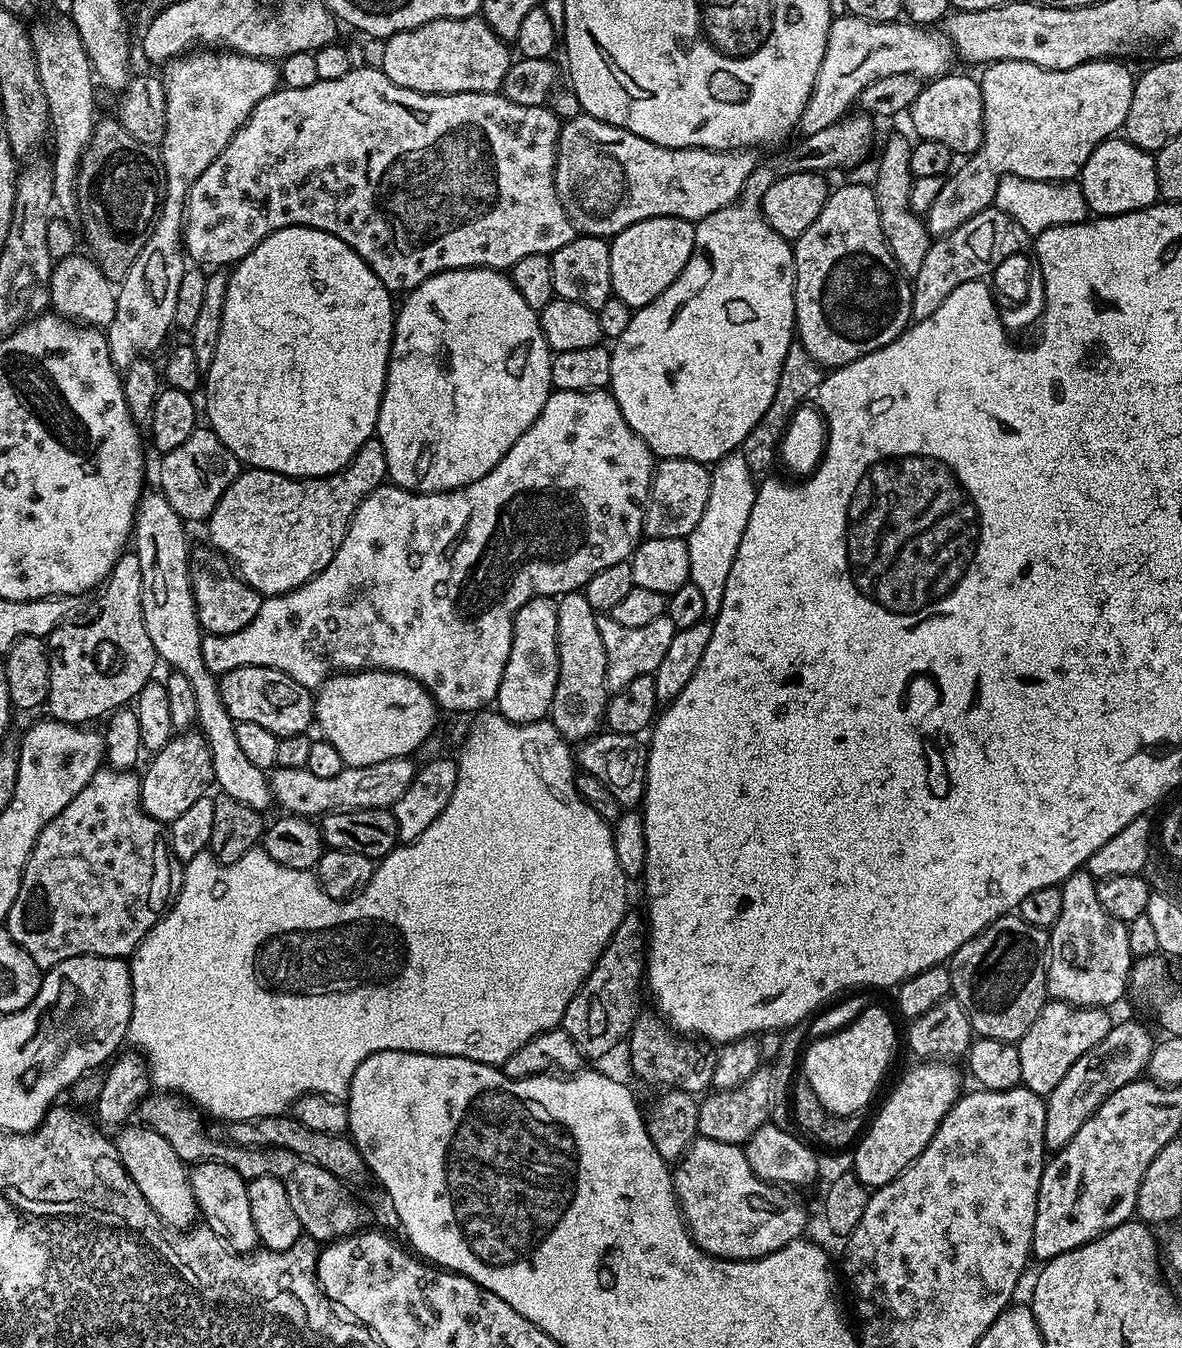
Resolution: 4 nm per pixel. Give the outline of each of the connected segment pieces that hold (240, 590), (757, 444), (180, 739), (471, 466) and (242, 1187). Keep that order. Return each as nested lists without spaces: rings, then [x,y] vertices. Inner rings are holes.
[[[208,546],[203,547],[190,559],[190,583],[196,599],[198,622],[205,633],[213,636],[234,634],[254,622],[254,614],[258,614],[262,597],[240,579],[221,553]]]
[[[799,342],[791,344],[786,354],[786,362],[782,362],[782,374],[778,378],[778,390],[774,394],[774,402],[770,402],[766,414],[762,414],[758,426],[754,426],[754,430],[750,430],[750,434],[746,434],[742,445],[746,466],[750,466],[753,476],[757,478],[767,477],[771,473],[768,471],[774,466],[777,467],[780,441],[784,436],[788,421],[797,408],[809,399],[810,393],[820,385],[821,379],[820,364],[814,362],[814,358],[810,358],[810,354],[806,354],[806,350]]]
[[[188,730],[183,734],[173,735],[171,742],[149,760],[152,761],[149,762],[148,769],[140,776],[140,805],[144,807],[147,816],[153,816],[158,821],[170,822],[178,818],[178,814],[183,814],[192,803],[198,802],[198,798],[209,791],[208,787],[213,787],[214,762],[210,758],[210,746],[199,731]]]
[[[451,268],[426,278],[407,293],[407,296],[412,299],[412,304],[408,304],[408,308],[400,308],[404,311],[404,316],[396,316],[396,321],[399,324],[436,324],[436,328],[432,328],[432,332],[436,332],[436,340],[444,340],[444,348],[452,348],[452,352],[404,352],[401,356],[395,357],[394,378],[389,379],[386,385],[386,399],[380,404],[375,435],[382,442],[382,450],[386,450],[387,479],[391,483],[405,488],[408,492],[452,492],[456,488],[464,488],[467,484],[478,482],[478,478],[490,474],[490,470],[494,470],[494,466],[502,462],[510,446],[514,446],[514,442],[518,442],[518,438],[522,438],[522,434],[530,430],[538,414],[542,414],[542,406],[546,406],[549,394],[554,391],[550,378],[554,353],[542,334],[539,315],[530,306],[526,306],[526,298],[518,294],[511,279],[503,271],[494,268]],[[407,400],[412,400],[416,412],[408,412]]]
[[[205,1160],[193,1167],[190,1181],[194,1198],[203,1223],[213,1234],[227,1244],[233,1252],[251,1254],[257,1251],[260,1239],[254,1230],[254,1218],[250,1218],[250,1198],[248,1181],[243,1180],[229,1164],[215,1160]]]

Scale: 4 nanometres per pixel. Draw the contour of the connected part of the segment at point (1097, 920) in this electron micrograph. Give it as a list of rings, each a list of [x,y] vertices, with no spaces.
[[[1081,870],[1066,878],[1059,885],[1062,894],[1062,914],[1058,914],[1058,922],[1054,922],[1048,932],[1048,995],[1053,1000],[1061,1000],[1067,1004],[1076,1004],[1080,1008],[1103,1008],[1108,1004],[1116,1004],[1129,991],[1128,975],[1132,972],[1134,957],[1130,950],[1130,942],[1126,939],[1128,925],[1123,920],[1114,918],[1098,902],[1096,880]]]

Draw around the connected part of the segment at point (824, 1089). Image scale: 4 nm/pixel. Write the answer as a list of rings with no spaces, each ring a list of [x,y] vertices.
[[[864,1008],[845,1028],[814,1041],[805,1050],[803,1079],[818,1094],[826,1110],[850,1116],[863,1113],[871,1102],[896,1048],[896,1024],[889,1012],[884,1008]]]

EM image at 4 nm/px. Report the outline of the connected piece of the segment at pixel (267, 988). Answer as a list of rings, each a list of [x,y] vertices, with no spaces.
[[[486,714],[486,752],[472,752],[468,780],[464,780],[464,784],[454,786],[454,794],[450,794],[450,802],[446,802],[446,810],[442,810],[442,814],[438,814],[438,818],[434,818],[434,822],[430,822],[430,826],[426,826],[426,830],[422,830],[422,834],[416,840],[416,864],[386,864],[380,860],[372,869],[370,882],[361,892],[357,892],[351,900],[330,898],[330,894],[326,894],[320,889],[320,884],[311,871],[303,872],[302,870],[282,866],[278,862],[274,862],[274,858],[270,858],[270,854],[266,854],[263,847],[260,846],[242,854],[242,858],[238,858],[238,862],[223,866],[216,861],[211,851],[198,854],[198,858],[187,860],[183,865],[184,881],[180,887],[178,898],[170,905],[168,911],[161,916],[160,921],[146,934],[144,941],[130,957],[132,1013],[130,1014],[130,1026],[128,1027],[126,1040],[135,1051],[143,1055],[150,1069],[151,1083],[155,1087],[156,1084],[160,1087],[157,1089],[167,1090],[169,1093],[183,1096],[185,1100],[195,1104],[207,1115],[209,1112],[210,1115],[224,1120],[223,1122],[257,1120],[263,1116],[285,1115],[296,1103],[296,1099],[306,1094],[323,1092],[325,1096],[333,1098],[347,1097],[348,1088],[352,1085],[352,1079],[358,1070],[358,1066],[366,1058],[370,1058],[370,1054],[378,1054],[379,1052],[421,1052],[431,1056],[461,1056],[479,1064],[502,1066],[506,1062],[506,1058],[510,1058],[510,1054],[522,1050],[522,1046],[526,1046],[526,1042],[530,1042],[530,1038],[534,1038],[543,1032],[550,1032],[557,1027],[563,1021],[566,1006],[570,1006],[574,994],[590,974],[594,962],[598,962],[606,942],[610,942],[614,930],[618,930],[618,922],[622,922],[624,913],[629,911],[630,908],[630,904],[628,904],[628,883],[630,883],[630,880],[622,870],[622,866],[618,866],[618,854],[614,854],[614,842],[612,841],[612,829],[609,821],[603,820],[598,814],[594,814],[594,810],[590,810],[590,806],[586,806],[586,802],[578,794],[576,789],[578,772],[574,767],[573,753],[571,751],[568,753],[568,748],[570,748],[569,741],[561,736],[559,730],[553,726],[551,719],[545,718],[533,724],[515,724],[502,715]]]

